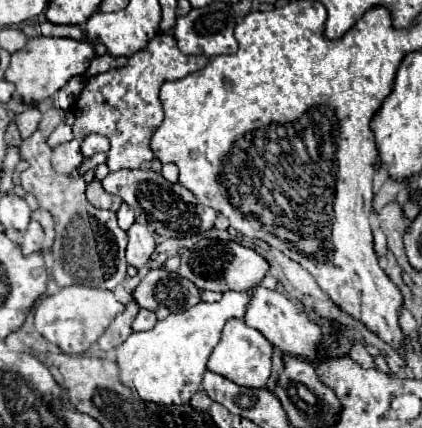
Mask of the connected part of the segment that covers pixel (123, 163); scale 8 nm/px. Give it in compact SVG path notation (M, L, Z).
M156 35L144 49L134 53L128 63L122 69L112 69L100 75L94 75L88 79L82 95L78 97L74 105L76 123L72 125L74 141L58 145L54 149L54 169L58 173L72 173L80 161L80 143L90 133L100 133L108 137L110 151L106 165L110 171L118 169L150 169L150 161L154 159L154 153L150 149L150 139L160 127L164 119L164 109L158 99L160 87L164 81L182 79L194 71L200 71L208 65L206 55L184 55L178 49L178 43L174 35Z

